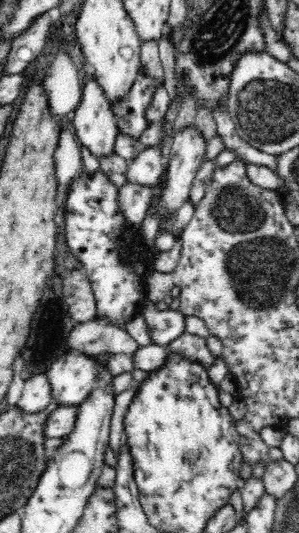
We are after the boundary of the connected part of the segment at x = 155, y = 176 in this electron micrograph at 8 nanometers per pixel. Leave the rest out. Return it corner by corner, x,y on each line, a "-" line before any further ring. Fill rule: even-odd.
146,148
135,159
128,162
126,183
154,187
160,181
163,172
161,151

